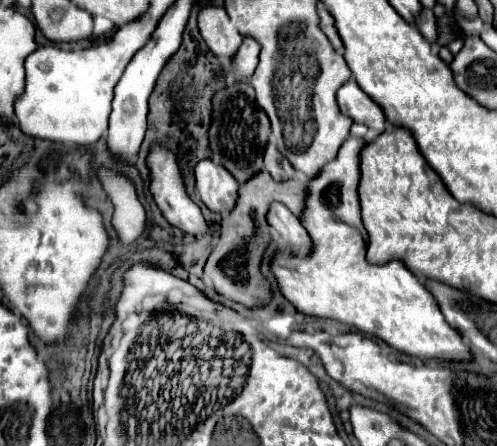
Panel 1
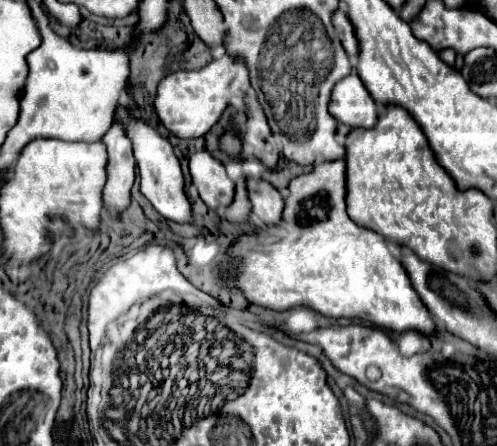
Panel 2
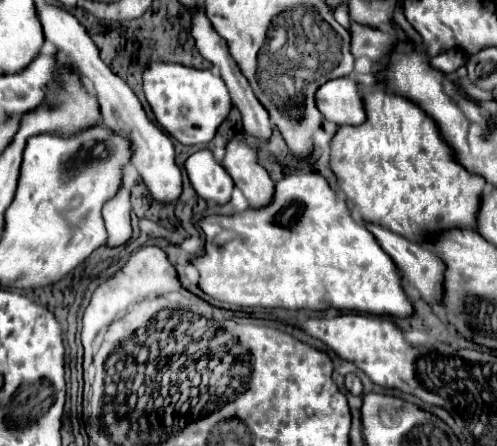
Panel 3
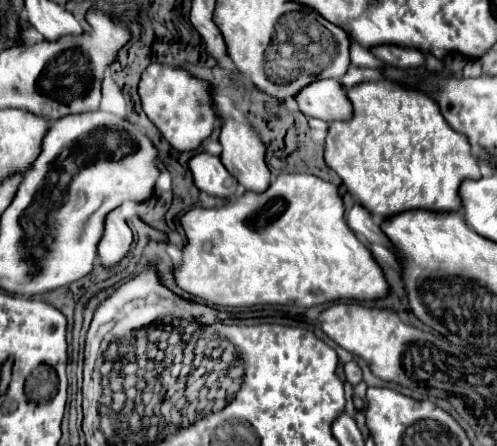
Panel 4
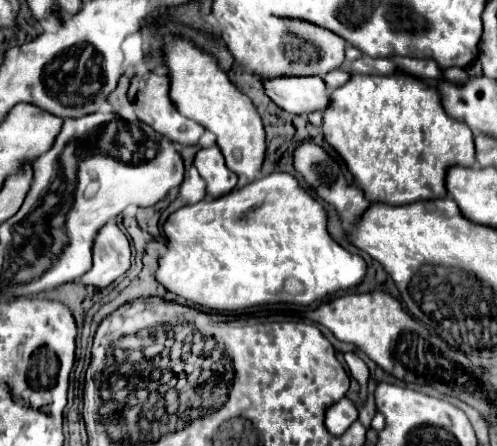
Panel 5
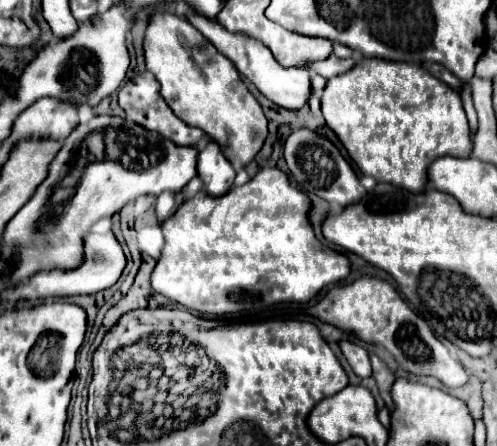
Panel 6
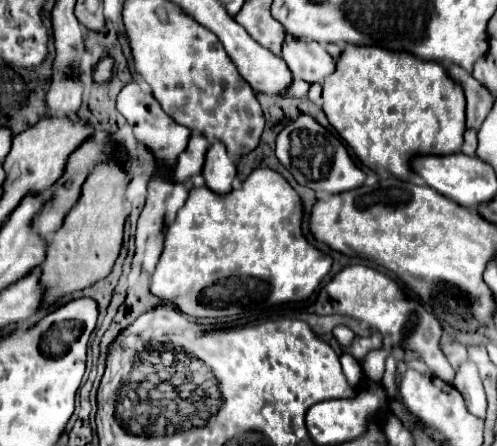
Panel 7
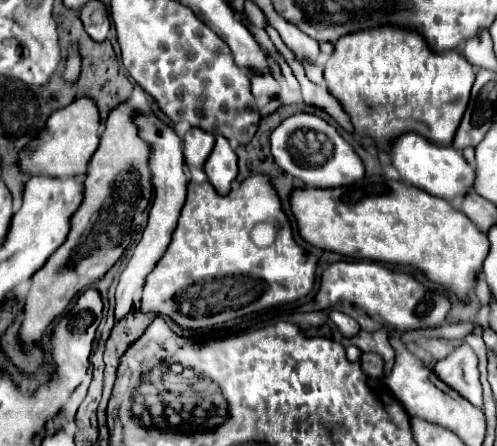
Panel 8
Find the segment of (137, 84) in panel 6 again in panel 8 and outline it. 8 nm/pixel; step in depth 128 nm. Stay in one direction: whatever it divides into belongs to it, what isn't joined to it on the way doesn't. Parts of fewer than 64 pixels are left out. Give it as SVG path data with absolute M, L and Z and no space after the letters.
M136 112L134 114L134 124L136 124L136 128L140 132L140 138L150 144L148 166L150 166L150 172L152 172L154 198L152 198L152 208L148 212L148 224L146 224L146 228L142 232L142 238L140 238L140 242L138 242L138 246L136 246L136 250L134 250L130 262L128 262L128 266L124 268L124 272L120 276L120 284L118 284L118 290L116 290L116 320L120 320L124 314L128 314L136 294L144 286L146 276L152 272L156 262L166 252L166 248L170 244L170 238L172 238L172 232L176 228L176 220L178 220L180 210L184 206L186 186L188 186L188 180L186 180L186 174L184 174L182 140L174 132L174 128L170 124L162 122L152 112Z

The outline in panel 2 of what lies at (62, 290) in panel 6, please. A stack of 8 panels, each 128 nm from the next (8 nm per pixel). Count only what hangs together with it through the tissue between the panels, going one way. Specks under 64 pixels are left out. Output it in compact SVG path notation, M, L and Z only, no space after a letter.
M116 120L102 138L108 150L108 182L104 186L104 204L118 212L130 204L130 188L134 184L132 142L124 138L124 124Z

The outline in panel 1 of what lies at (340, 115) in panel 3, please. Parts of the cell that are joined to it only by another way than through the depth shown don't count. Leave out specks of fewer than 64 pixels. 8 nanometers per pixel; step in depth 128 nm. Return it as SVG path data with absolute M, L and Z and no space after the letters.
M348 80L338 90L338 106L344 114L348 108L348 116L354 122L366 124L370 128L368 140L376 138L378 134L382 134L386 130L386 116L384 116L382 108L356 84L356 80Z

